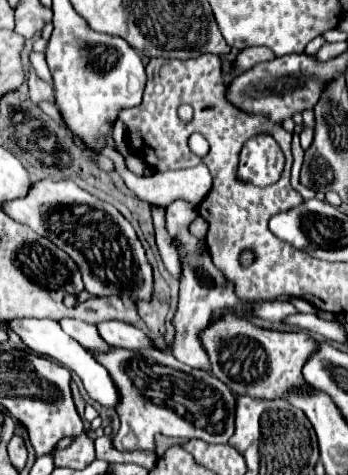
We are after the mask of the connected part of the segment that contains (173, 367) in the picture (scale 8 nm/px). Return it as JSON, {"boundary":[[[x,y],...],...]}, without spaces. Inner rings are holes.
{"boundary":[[[115,348],[107,354],[93,354],[115,380],[121,402],[119,418],[121,428],[111,438],[113,448],[131,450],[155,450],[153,436],[165,434],[171,438],[199,438],[209,444],[229,442],[235,430],[235,402],[237,396],[217,380],[211,370],[197,370],[185,366],[163,350],[121,350]]]}

